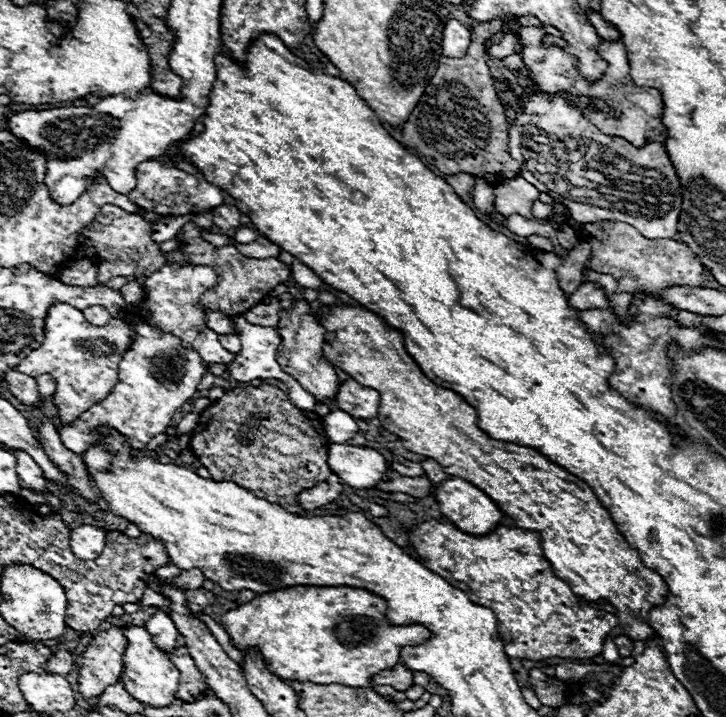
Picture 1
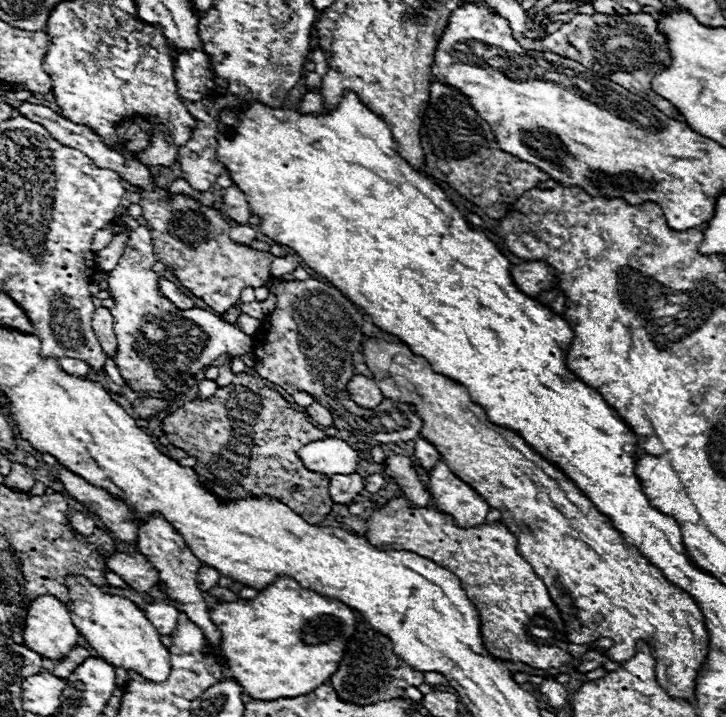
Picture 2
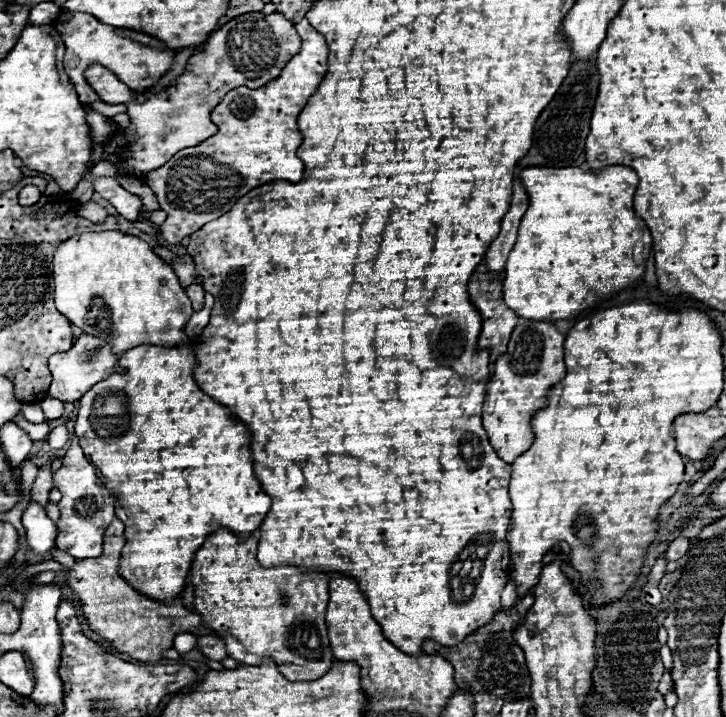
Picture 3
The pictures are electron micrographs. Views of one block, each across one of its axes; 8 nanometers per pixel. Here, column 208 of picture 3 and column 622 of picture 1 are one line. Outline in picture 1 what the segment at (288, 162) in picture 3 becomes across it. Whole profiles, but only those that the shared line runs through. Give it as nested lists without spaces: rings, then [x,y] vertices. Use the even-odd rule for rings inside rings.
[[[504,90],[504,102],[516,112],[512,126],[508,130],[508,154],[522,164],[522,170],[532,172],[532,176],[522,176],[540,192],[550,194],[554,200],[562,202],[572,210],[572,226],[596,220],[620,220],[632,224],[650,240],[674,238],[678,234],[678,218],[682,212],[682,186],[680,178],[670,162],[664,140],[648,140],[642,148],[632,146],[624,138],[608,136],[600,132],[586,116],[588,96],[566,96],[566,94],[546,94],[538,90],[530,98],[516,94],[514,90]]]

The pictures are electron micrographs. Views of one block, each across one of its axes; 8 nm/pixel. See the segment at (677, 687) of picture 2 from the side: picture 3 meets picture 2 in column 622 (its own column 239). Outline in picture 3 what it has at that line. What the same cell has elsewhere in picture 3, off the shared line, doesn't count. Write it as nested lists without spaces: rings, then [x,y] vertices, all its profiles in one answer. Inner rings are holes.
[[[226,528],[216,530],[202,548],[196,552],[192,562],[192,586],[194,586],[194,610],[204,620],[204,628],[212,630],[224,640],[228,656],[242,664],[260,664],[262,658],[272,658],[278,666],[296,664],[316,670],[320,676],[328,672],[334,662],[328,634],[326,634],[326,604],[328,604],[328,576],[318,572],[302,574],[296,566],[262,568],[256,560],[256,538],[240,540]]]

